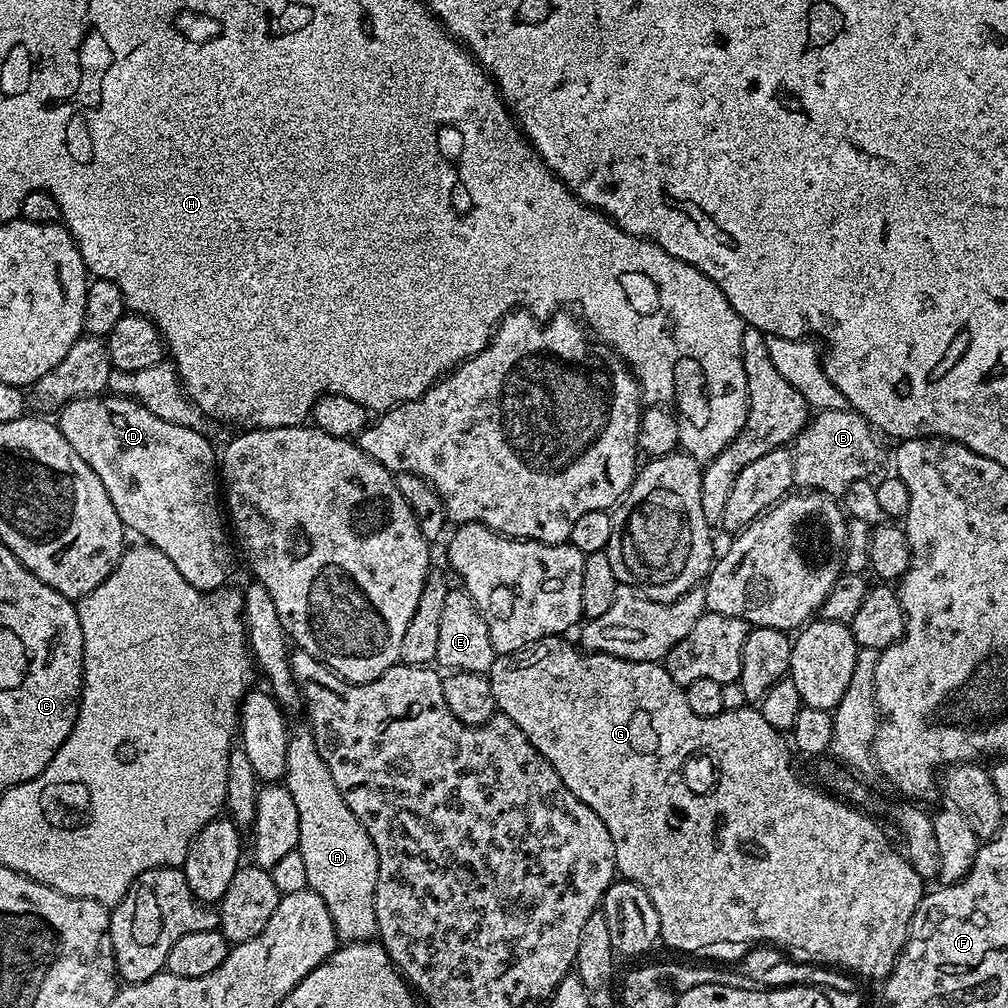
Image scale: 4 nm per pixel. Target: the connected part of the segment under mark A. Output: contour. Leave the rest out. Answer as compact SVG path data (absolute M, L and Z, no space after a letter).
M293 731L286 750L286 787L300 815L298 850L306 862L308 887L317 892L330 910L337 941L359 942L377 935L374 890L378 882L378 854L360 820L338 794L334 778L316 749L311 731Z

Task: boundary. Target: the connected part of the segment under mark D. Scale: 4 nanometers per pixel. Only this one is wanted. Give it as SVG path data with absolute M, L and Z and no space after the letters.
M111 394L73 400L58 417L57 428L106 487L124 526L162 550L195 589L219 591L234 570L236 550L218 502L216 453L203 431L162 420L141 403Z

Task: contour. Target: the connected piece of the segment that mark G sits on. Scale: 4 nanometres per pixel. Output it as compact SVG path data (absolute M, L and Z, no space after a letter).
M547 636L544 640L523 648L518 658L497 658L486 675L492 683L497 709L510 717L518 730L522 730L530 743L548 759L550 766L554 766L566 790L570 790L570 794L590 806L590 810L594 810L594 814L602 818L606 830L610 830L616 855L616 871L623 879L632 880L642 886L646 894L650 894L650 902L654 902L654 910L658 910L660 940L680 952L704 952L707 948L712 948L716 956L723 954L724 944L775 946L789 953L847 970L860 978L869 976L877 982L887 980L900 957L900 951L904 949L914 910L926 891L925 881L914 870L907 855L900 853L899 856L892 849L887 834L866 813L860 812L864 810L823 787L815 788L800 780L792 765L794 752L785 733L768 725L766 718L762 718L755 707L730 709L719 712L716 716L699 716L694 714L694 710L690 710L684 688L674 682L663 663L654 660L623 660L605 652L587 652L583 647L575 643L572 645L564 639L568 638Z

